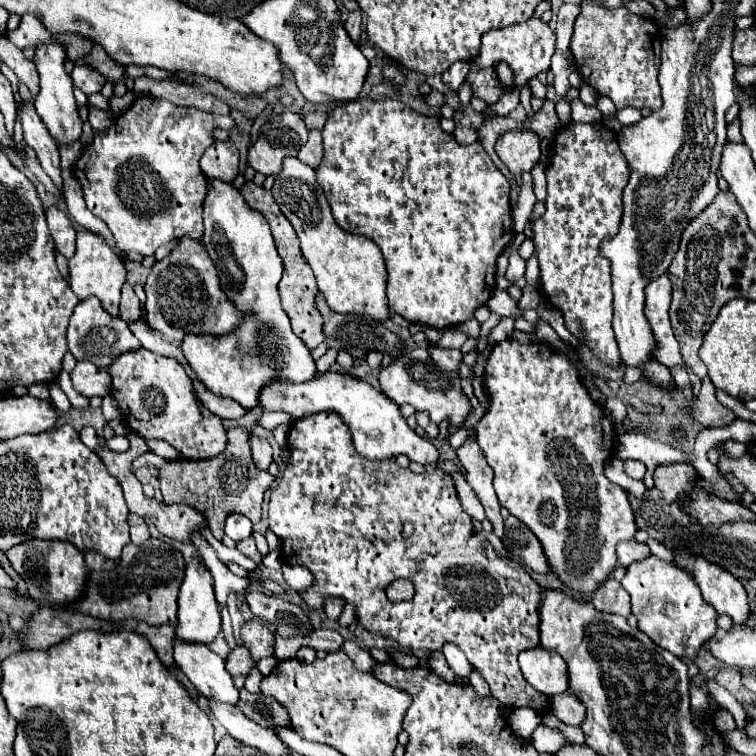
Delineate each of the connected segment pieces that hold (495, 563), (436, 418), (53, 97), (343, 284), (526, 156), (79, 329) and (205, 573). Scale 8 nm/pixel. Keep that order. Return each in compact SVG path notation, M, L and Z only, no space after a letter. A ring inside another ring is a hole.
M321 411L321 415L315 415L315 417L309 417L309 419L295 419L291 423L291 427L289 427L287 447L291 447L291 465L283 471L283 477L281 477L277 489L271 493L269 527L281 539L283 563L303 565L303 567L307 567L315 575L313 587L301 593L305 603L309 607L313 607L313 609L323 609L323 601L329 595L341 597L347 603L355 603L355 611L357 611L355 615L359 617L363 627L367 627L369 631L377 631L377 633L383 633L383 635L395 639L399 643L399 647L405 647L405 649L435 651L435 649L441 649L445 641L453 641L457 647L461 647L461 651L465 653L465 657L469 659L473 669L477 669L485 677L485 681L491 687L491 695L497 697L507 709L533 707L541 717L551 713L549 697L539 693L537 689L529 687L529 683L525 683L525 677L521 675L521 669L517 665L517 655L521 651L533 649L533 647L539 645L539 631L537 631L539 615L537 615L537 607L541 603L543 591L531 579L531 575L525 571L525 567L521 567L521 563L517 563L515 559L509 559L509 557L501 557L491 547L491 543L483 537L483 533L475 531L473 519L463 511L463 507L461 507L461 503L457 499L457 493L455 493L451 477L447 473L443 473L443 471L413 473L409 467L399 467L395 459L389 459L389 463L369 463L369 459L361 459L361 455L357 455L357 451L353 451L353 441L351 441L351 435L349 435L349 427L345 427L345 423L341 423L339 415L329 415L329 411ZM395 579L409 579L415 585L415 597L411 601L393 603L393 601L387 599L385 589Z
M413 349L393 361L387 367L381 367L381 389L383 393L395 401L397 405L409 403L417 411L427 411L433 419L433 423L441 423L443 419L449 421L451 427L463 427L467 415L471 413L471 403L467 395L461 389L461 377L455 371L443 371L439 369L427 355L425 349Z
M51 41L47 45L37 45L35 47L35 65L37 65L39 77L41 77L41 91L35 97L37 115L45 123L47 131L53 137L55 143L69 145L69 143L79 141L83 121L79 119L77 103L75 103L75 97L73 97L73 83L71 83L71 77L65 73L63 63L65 63L65 49L59 43Z
M297 157L285 159L281 173L275 177L271 193L281 213L297 231L303 257L313 269L319 291L327 299L329 307L337 313L367 313L377 321L385 321L389 317L389 303L385 295L387 271L383 255L365 235L343 231L335 223L325 193L317 183L315 169L301 163Z
M513 129L499 135L495 143L495 151L499 159L509 167L513 175L521 175L525 171L531 171L541 155L539 147L539 135L535 131L525 129Z
M89 297L77 303L67 327L67 341L69 351L77 361L89 359L97 367L109 367L113 359L117 359L119 355L141 349L141 343L137 343L129 325L121 317L109 317L109 313L101 307L101 301L97 297Z
M193 559L185 569L185 579L179 591L177 617L179 619L175 627L175 637L179 641L209 645L221 631L221 615L219 615L219 603L215 601L215 593L213 593L213 577L199 559Z

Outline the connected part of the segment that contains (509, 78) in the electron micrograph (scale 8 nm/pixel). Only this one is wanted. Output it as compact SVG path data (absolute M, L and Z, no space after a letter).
M507 63L497 65L497 77L499 77L503 87L507 87L507 89L513 87L513 71L511 71L511 67Z

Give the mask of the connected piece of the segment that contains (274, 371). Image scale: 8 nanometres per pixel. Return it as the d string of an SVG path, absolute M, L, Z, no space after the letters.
M209 179L207 189L203 203L203 245L219 271L221 289L243 313L243 321L229 335L187 335L181 349L211 393L231 397L245 409L253 409L257 407L261 387L269 379L305 383L313 379L317 367L311 351L293 333L289 317L281 307L277 285L281 281L283 261L275 249L265 217L251 209L231 183Z

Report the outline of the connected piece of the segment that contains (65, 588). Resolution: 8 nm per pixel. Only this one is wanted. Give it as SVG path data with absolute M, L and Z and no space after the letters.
M31 539L29 543L15 545L5 555L15 573L25 581L27 593L33 601L47 607L63 607L75 603L75 599L81 599L81 591L85 591L85 575L89 575L89 569L83 561L83 553L77 547L65 541Z

